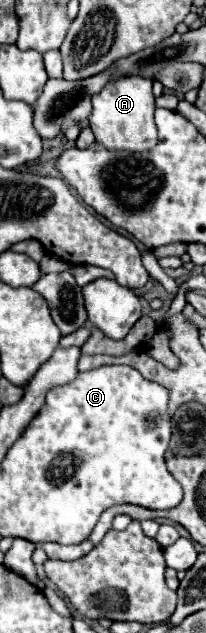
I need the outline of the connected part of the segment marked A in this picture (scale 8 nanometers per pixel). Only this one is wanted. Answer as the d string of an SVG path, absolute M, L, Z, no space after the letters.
M124 76L112 84L106 84L100 94L92 98L90 128L96 142L108 150L128 150L128 152L148 152L158 144L156 124L154 124L154 94L152 80L142 76Z

